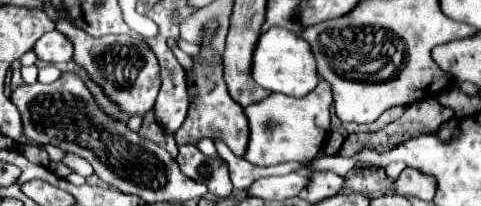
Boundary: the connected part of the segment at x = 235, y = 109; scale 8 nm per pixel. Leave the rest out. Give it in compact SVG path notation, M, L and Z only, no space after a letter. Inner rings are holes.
M213 66L215 70L199 70L193 68L193 82L195 88L189 90L189 98L191 98L191 106L187 112L185 122L181 124L181 128L175 132L175 140L177 144L195 144L199 138L221 138L235 156L243 156L247 150L247 142L249 142L249 122L247 116L243 112L243 108L239 104L235 104L227 92L227 86L223 82L223 74L221 74L221 66Z

